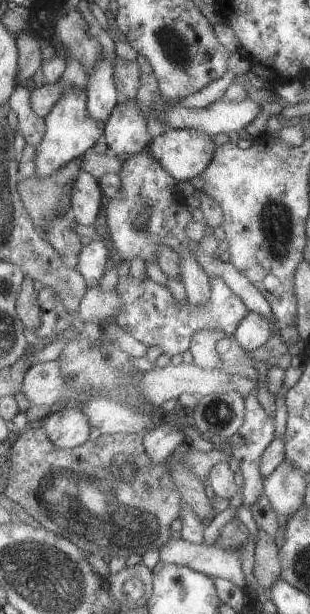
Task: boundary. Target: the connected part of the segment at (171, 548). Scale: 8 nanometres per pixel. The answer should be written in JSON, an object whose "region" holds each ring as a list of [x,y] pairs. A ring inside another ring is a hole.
{"region":[[[169,539],[156,550],[160,563],[189,567],[192,571],[231,581],[242,588],[246,585],[243,585],[244,576],[238,561],[239,548],[240,546],[236,550],[223,550],[214,545]]]}

